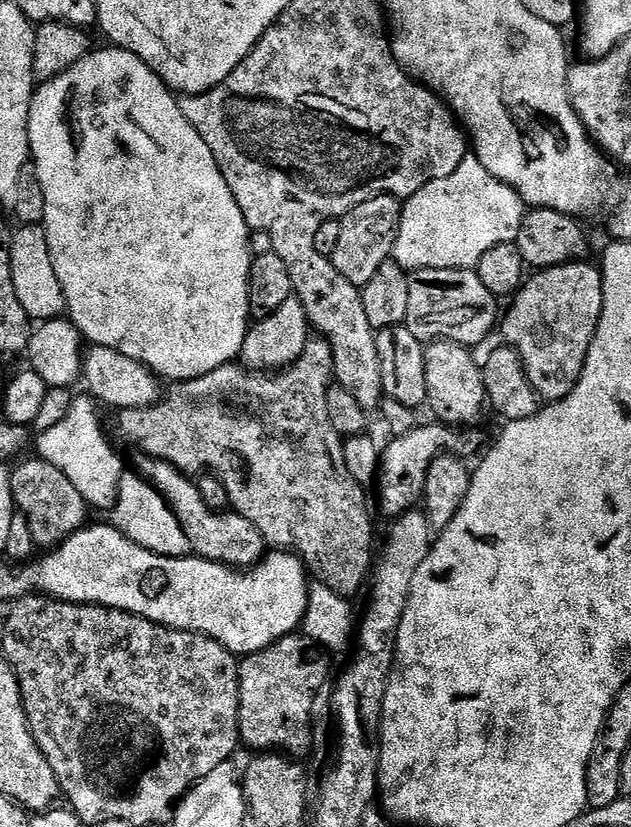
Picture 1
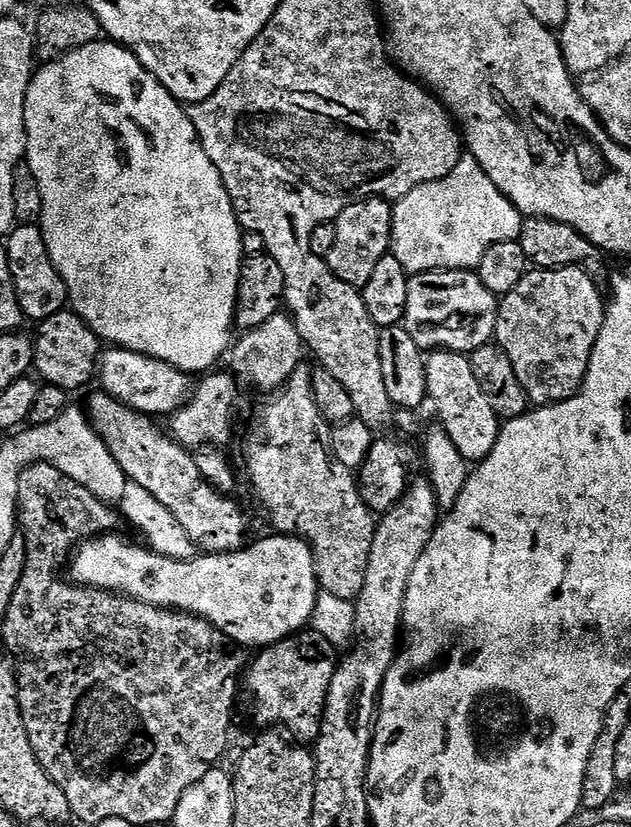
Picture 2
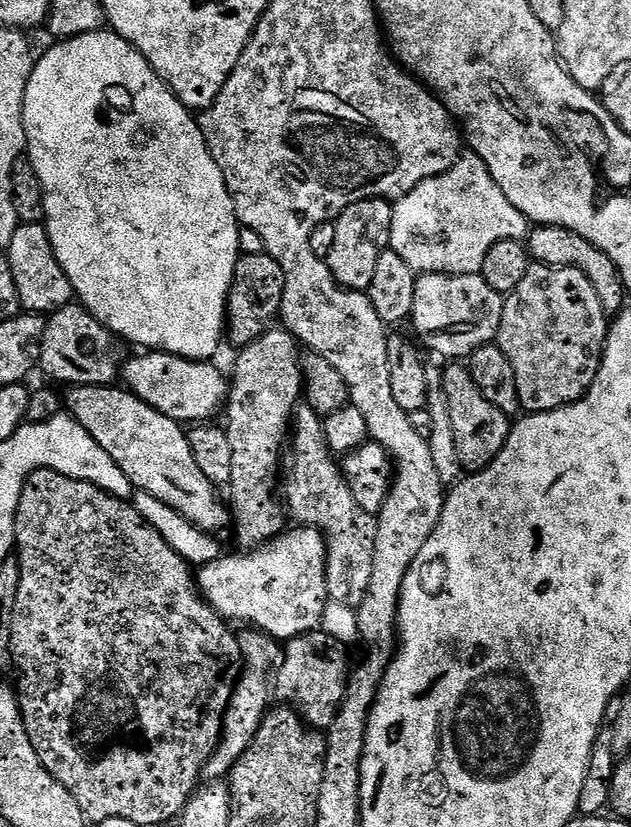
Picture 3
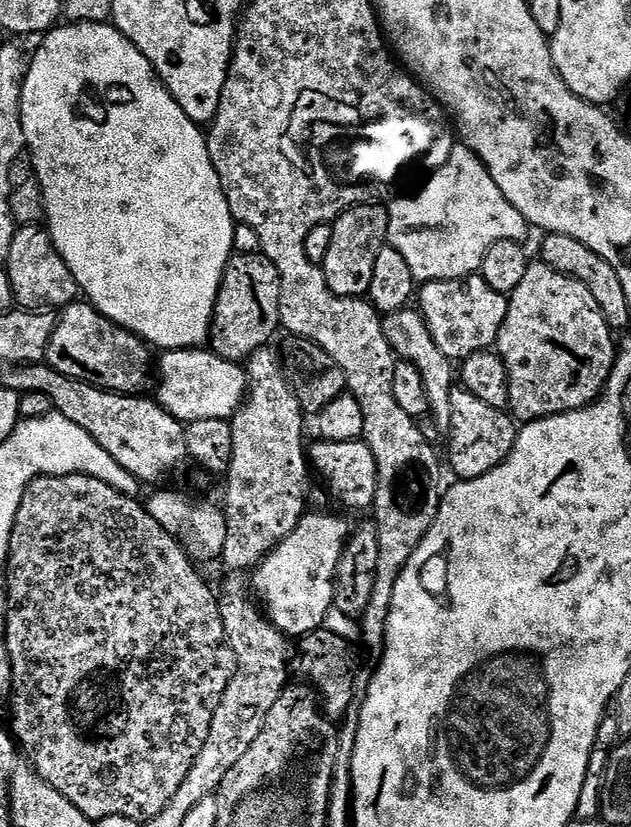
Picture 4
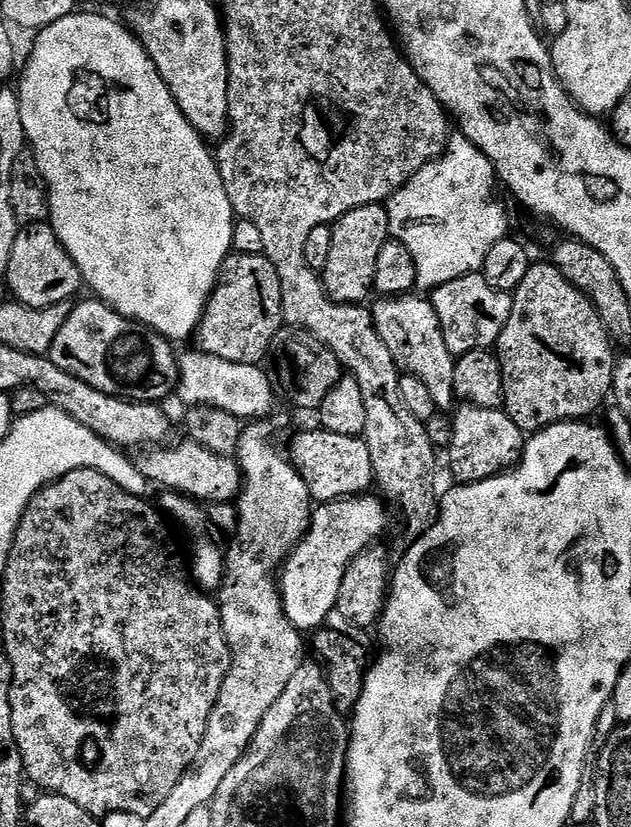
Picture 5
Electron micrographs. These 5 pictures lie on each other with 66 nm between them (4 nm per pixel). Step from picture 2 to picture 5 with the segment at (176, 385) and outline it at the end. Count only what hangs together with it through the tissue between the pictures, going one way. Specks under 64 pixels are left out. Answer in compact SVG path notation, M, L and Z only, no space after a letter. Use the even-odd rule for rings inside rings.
M199 350L182 352L177 364L179 366L179 378L177 380L176 396L179 397L187 407L210 407L218 408L223 412L234 414L241 420L261 420L269 417L274 406L274 390L271 375L264 372L261 365L226 362L225 359L215 358L214 355L206 355Z

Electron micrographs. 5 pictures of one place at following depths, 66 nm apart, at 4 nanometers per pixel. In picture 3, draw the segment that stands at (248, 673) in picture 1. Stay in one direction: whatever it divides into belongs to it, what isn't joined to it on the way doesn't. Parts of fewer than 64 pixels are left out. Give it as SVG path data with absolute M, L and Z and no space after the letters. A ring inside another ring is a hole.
M322 630L303 632L283 645L284 661L279 661L274 676L274 692L285 705L297 709L304 723L317 729L326 730L334 722L348 689L350 663L349 649L338 638L330 638Z

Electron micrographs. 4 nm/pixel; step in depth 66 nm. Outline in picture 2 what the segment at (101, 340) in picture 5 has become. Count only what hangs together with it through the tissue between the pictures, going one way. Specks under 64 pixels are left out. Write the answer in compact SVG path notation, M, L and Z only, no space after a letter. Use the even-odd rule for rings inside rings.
M65 310L39 321L37 328L40 329L34 332L34 368L37 373L40 371L39 379L43 383L73 390L72 388L80 388L91 380L93 382L102 355L102 341L82 317L71 310Z

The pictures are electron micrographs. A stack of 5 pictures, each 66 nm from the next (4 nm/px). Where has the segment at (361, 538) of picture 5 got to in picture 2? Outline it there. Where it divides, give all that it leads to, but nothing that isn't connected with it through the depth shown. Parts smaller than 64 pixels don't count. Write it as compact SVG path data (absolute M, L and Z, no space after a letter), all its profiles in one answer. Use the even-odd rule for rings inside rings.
M105 534L95 540L84 541L76 549L70 560L71 579L85 588L103 588L105 592L129 596L131 600L155 608L190 612L213 624L233 644L249 644L252 650L263 650L269 644L277 644L279 640L307 629L312 615L316 613L316 602L322 592L320 583L316 581L316 563L311 543L307 539L299 540L296 534L271 535L257 544L249 543L238 552L223 552L217 556L200 554L191 560L171 560L139 543L127 544L120 534Z

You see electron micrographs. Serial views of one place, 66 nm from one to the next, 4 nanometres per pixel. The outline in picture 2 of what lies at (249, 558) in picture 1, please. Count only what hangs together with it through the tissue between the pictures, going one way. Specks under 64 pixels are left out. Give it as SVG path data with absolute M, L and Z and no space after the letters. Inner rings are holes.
M96 390L89 398L86 415L88 423L98 438L102 438L106 450L114 454L114 462L122 466L129 481L154 494L154 498L158 498L158 502L162 502L162 506L174 514L178 526L186 530L186 535L197 550L217 556L223 552L238 552L245 547L249 537L248 520L243 510L235 504L232 496L218 494L214 486L202 478L195 455L172 439L165 429L163 432L153 417L124 405L103 390Z

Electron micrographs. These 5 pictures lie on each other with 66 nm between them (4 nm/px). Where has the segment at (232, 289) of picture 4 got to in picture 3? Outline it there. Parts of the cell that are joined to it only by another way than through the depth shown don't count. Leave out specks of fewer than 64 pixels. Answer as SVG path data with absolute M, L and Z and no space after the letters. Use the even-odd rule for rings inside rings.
M241 255L236 264L232 288L228 292L228 311L226 313L226 336L233 340L236 346L243 346L254 342L269 328L279 317L284 293L284 275L282 266L273 256Z

